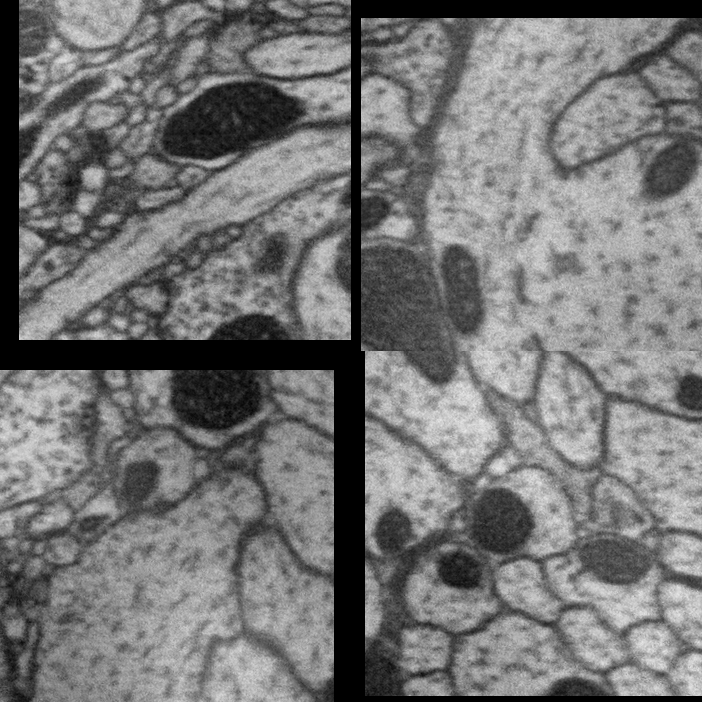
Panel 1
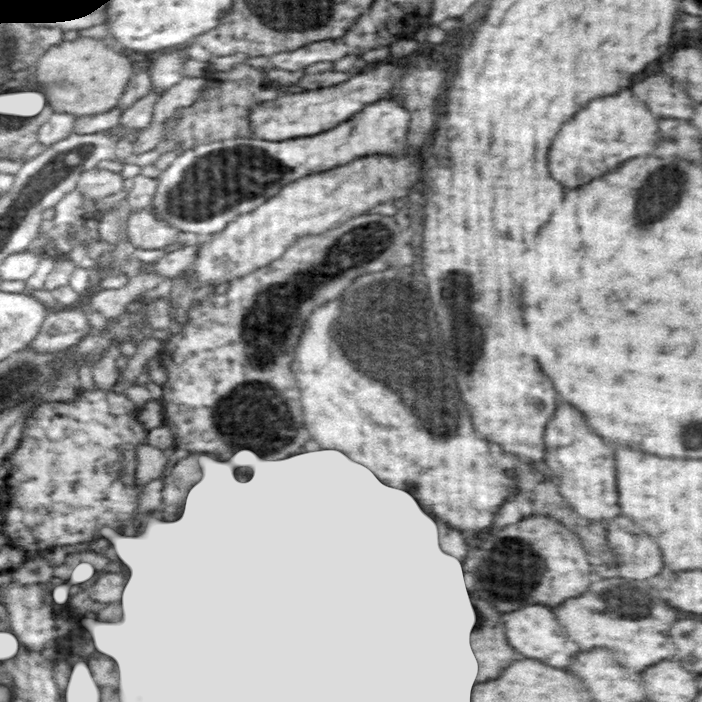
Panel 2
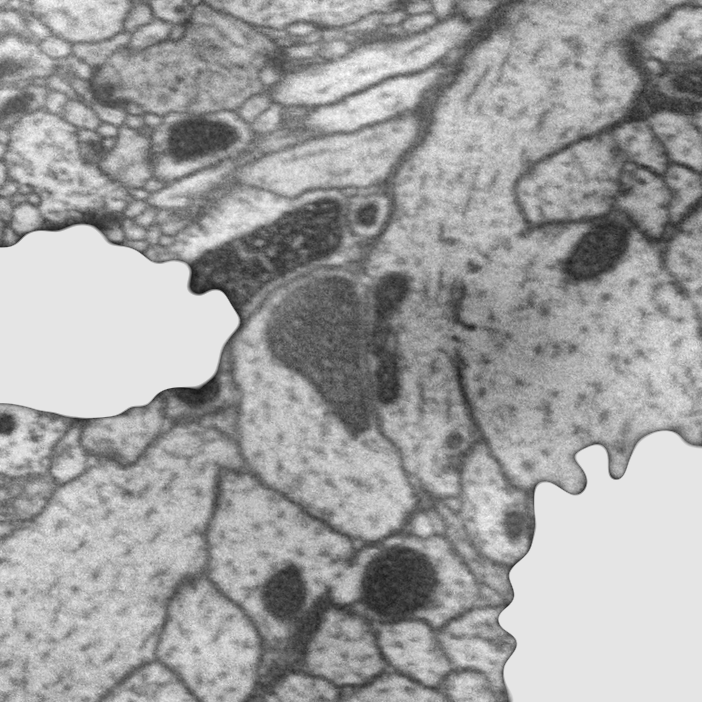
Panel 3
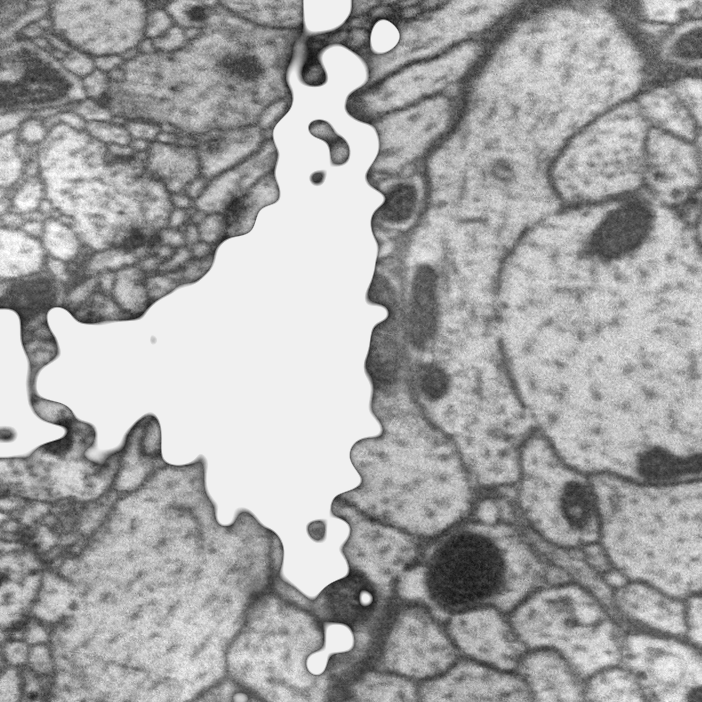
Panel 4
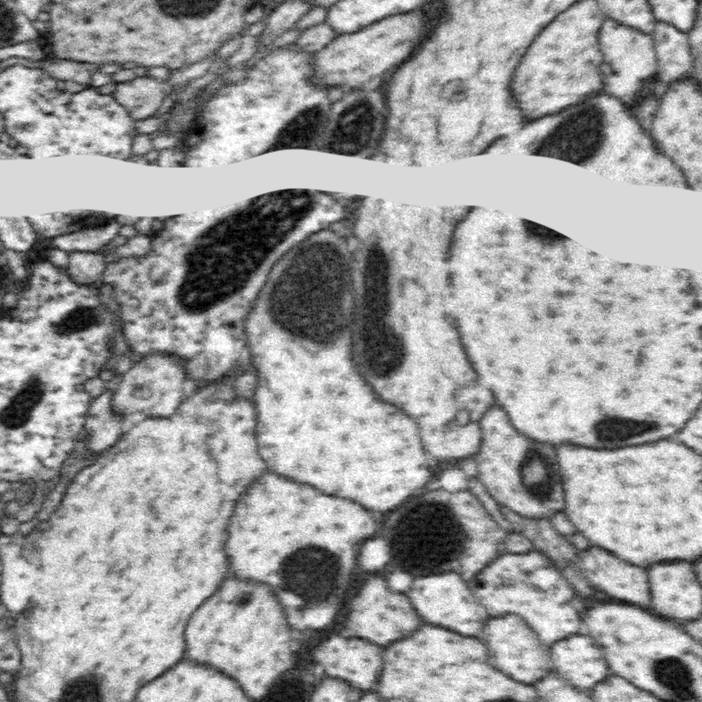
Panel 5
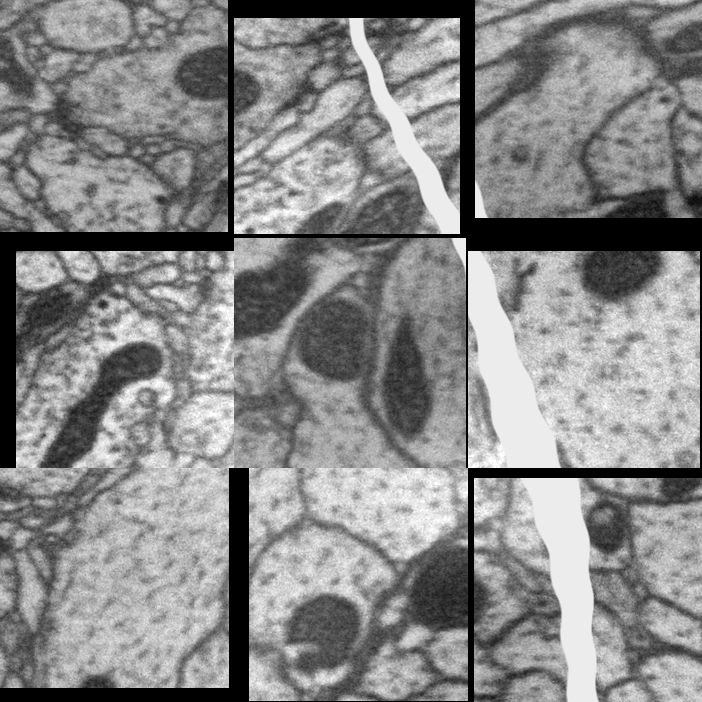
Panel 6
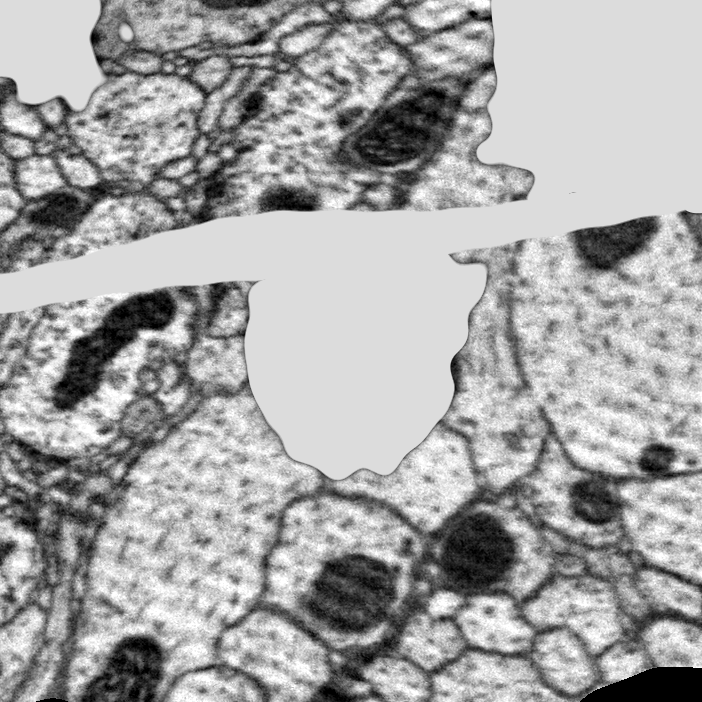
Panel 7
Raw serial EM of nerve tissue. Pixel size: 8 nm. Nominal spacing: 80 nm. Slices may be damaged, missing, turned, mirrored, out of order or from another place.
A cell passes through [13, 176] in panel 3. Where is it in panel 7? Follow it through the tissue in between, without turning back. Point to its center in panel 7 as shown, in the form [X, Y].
[134, 127]

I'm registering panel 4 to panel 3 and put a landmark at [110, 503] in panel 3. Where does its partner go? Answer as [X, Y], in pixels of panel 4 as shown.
[169, 514]

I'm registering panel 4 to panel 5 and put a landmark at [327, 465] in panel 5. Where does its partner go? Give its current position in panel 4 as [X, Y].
[371, 494]

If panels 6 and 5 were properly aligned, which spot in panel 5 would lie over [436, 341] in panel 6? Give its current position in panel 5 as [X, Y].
[408, 294]

